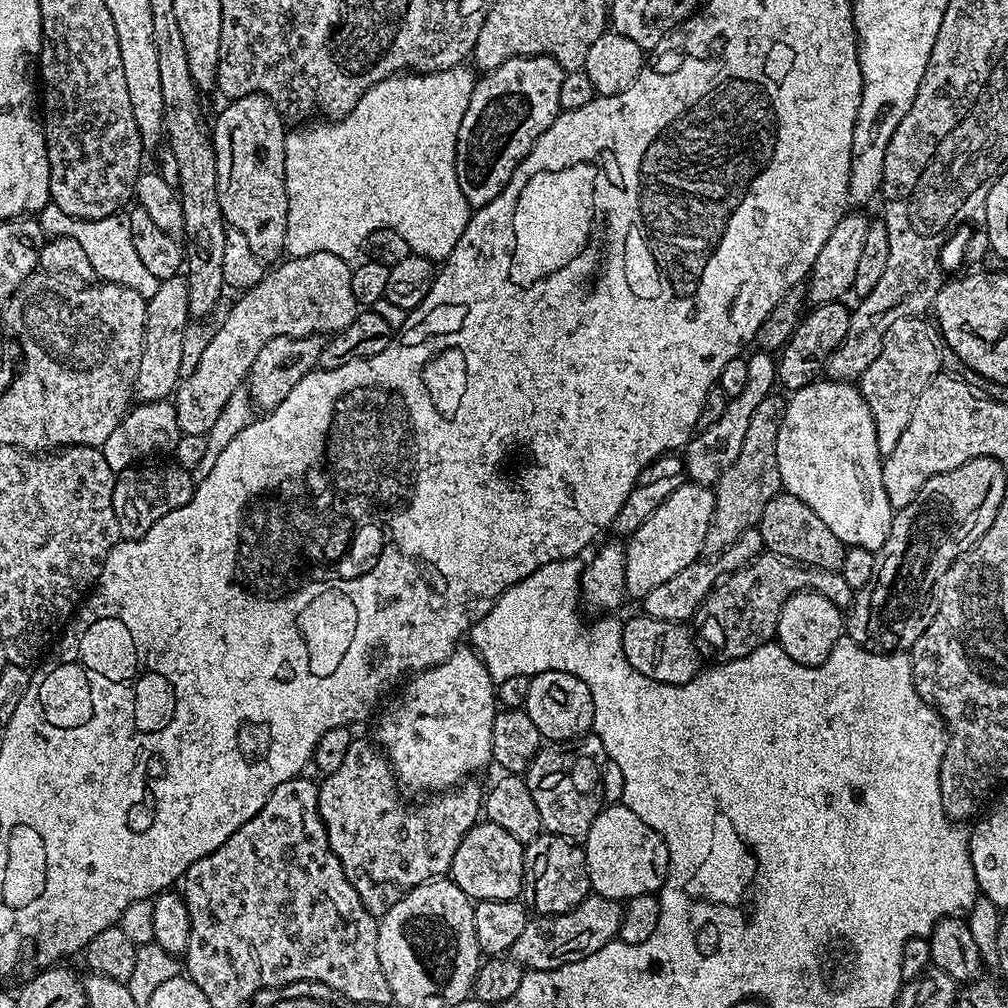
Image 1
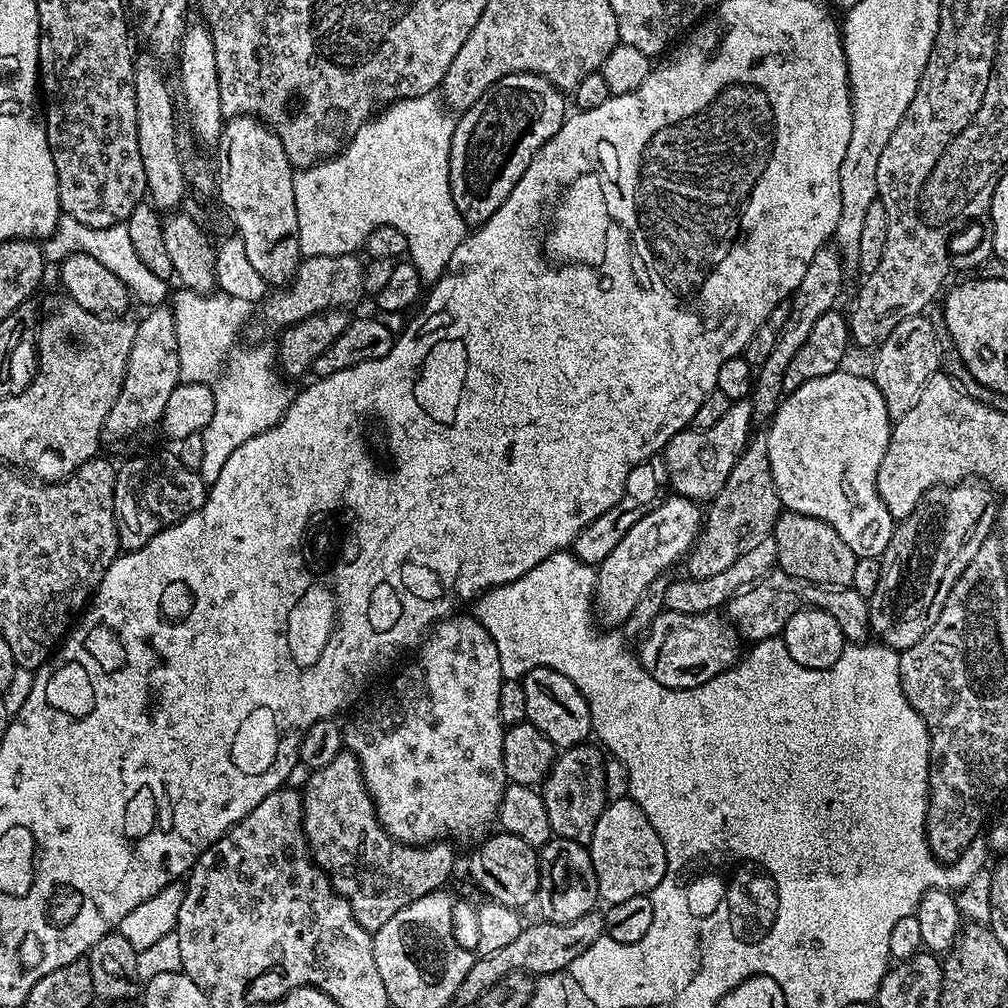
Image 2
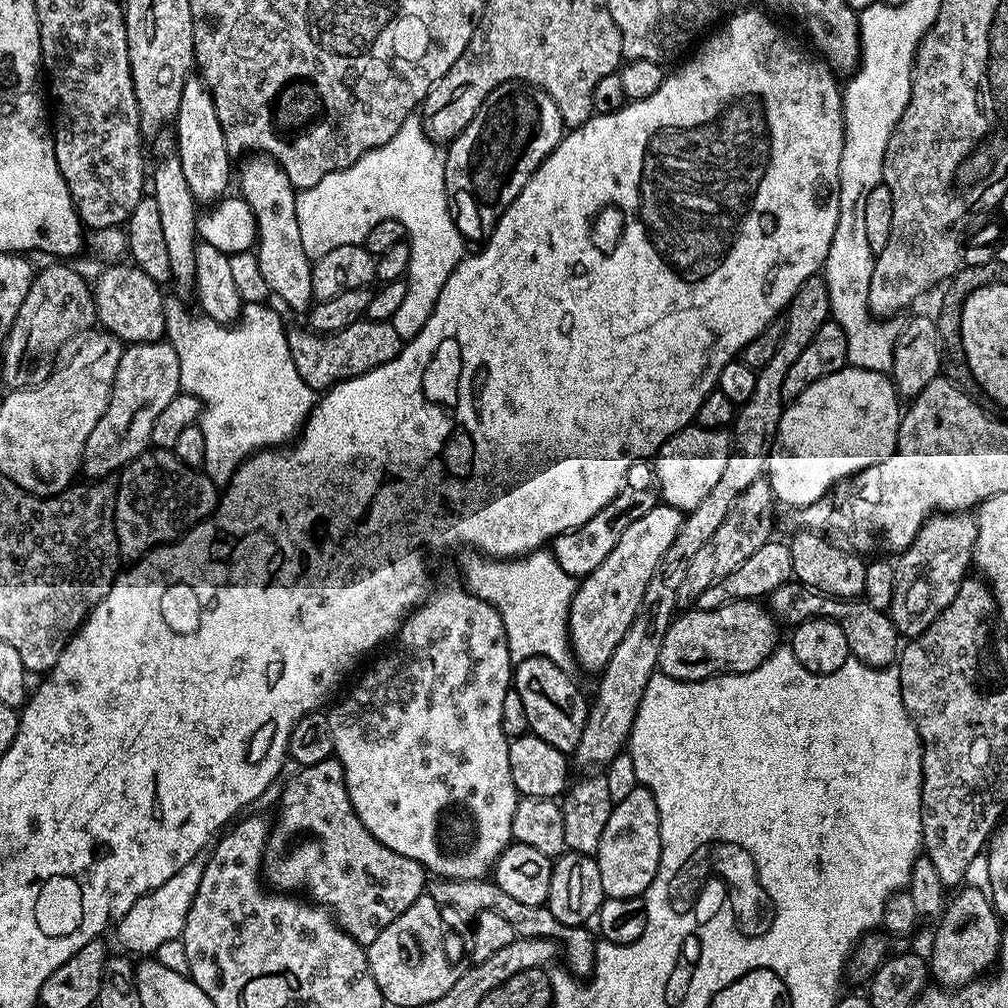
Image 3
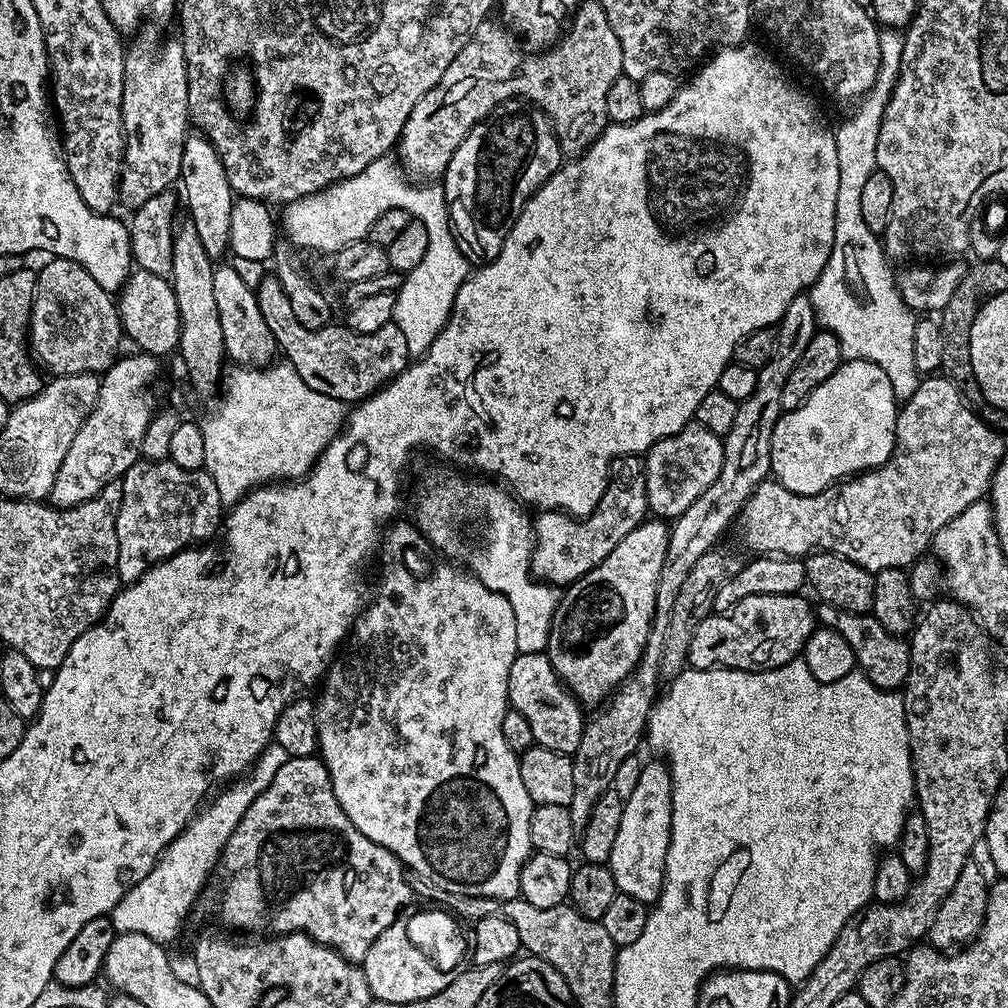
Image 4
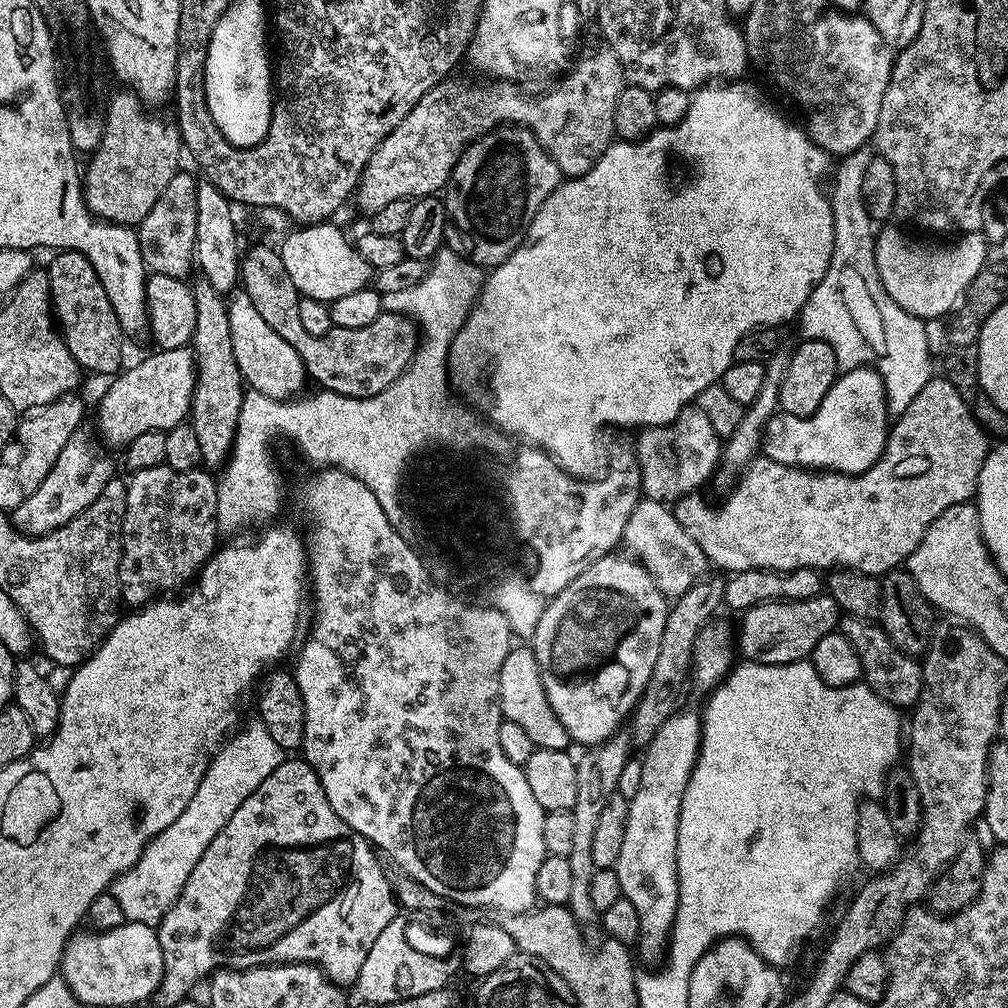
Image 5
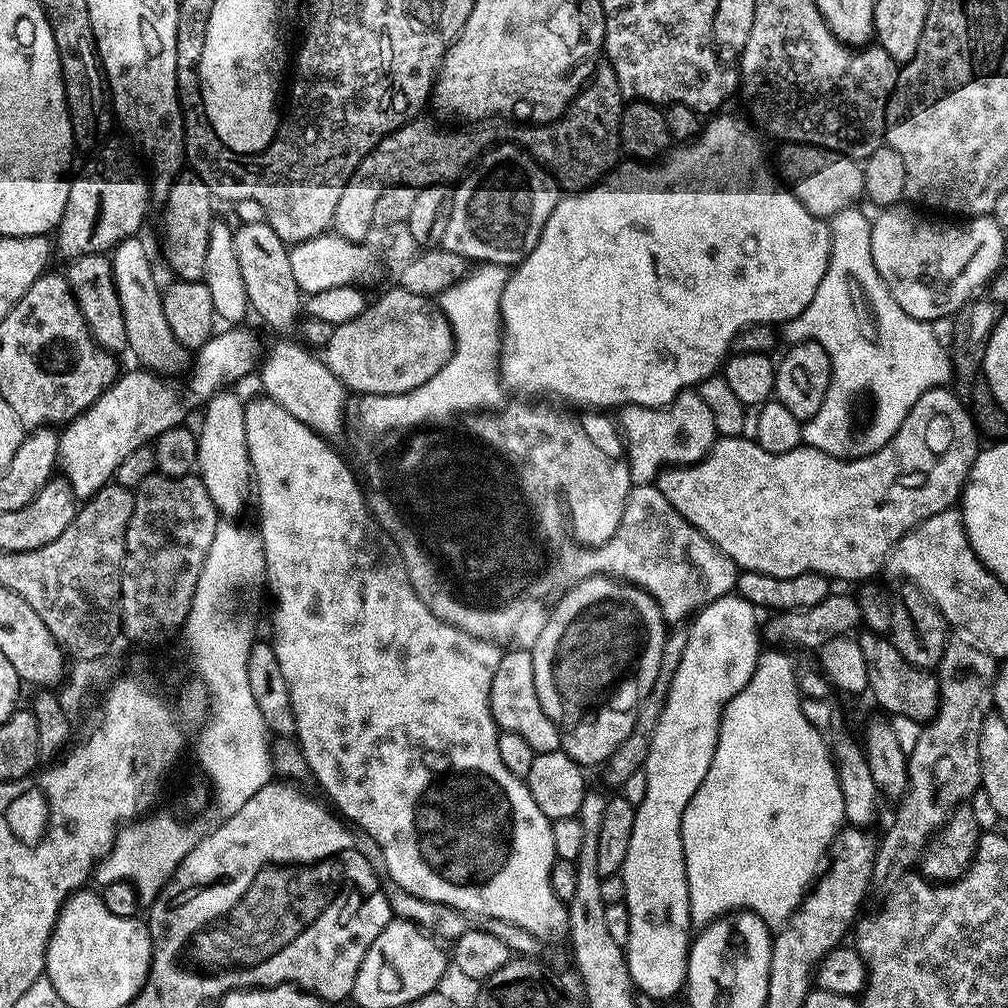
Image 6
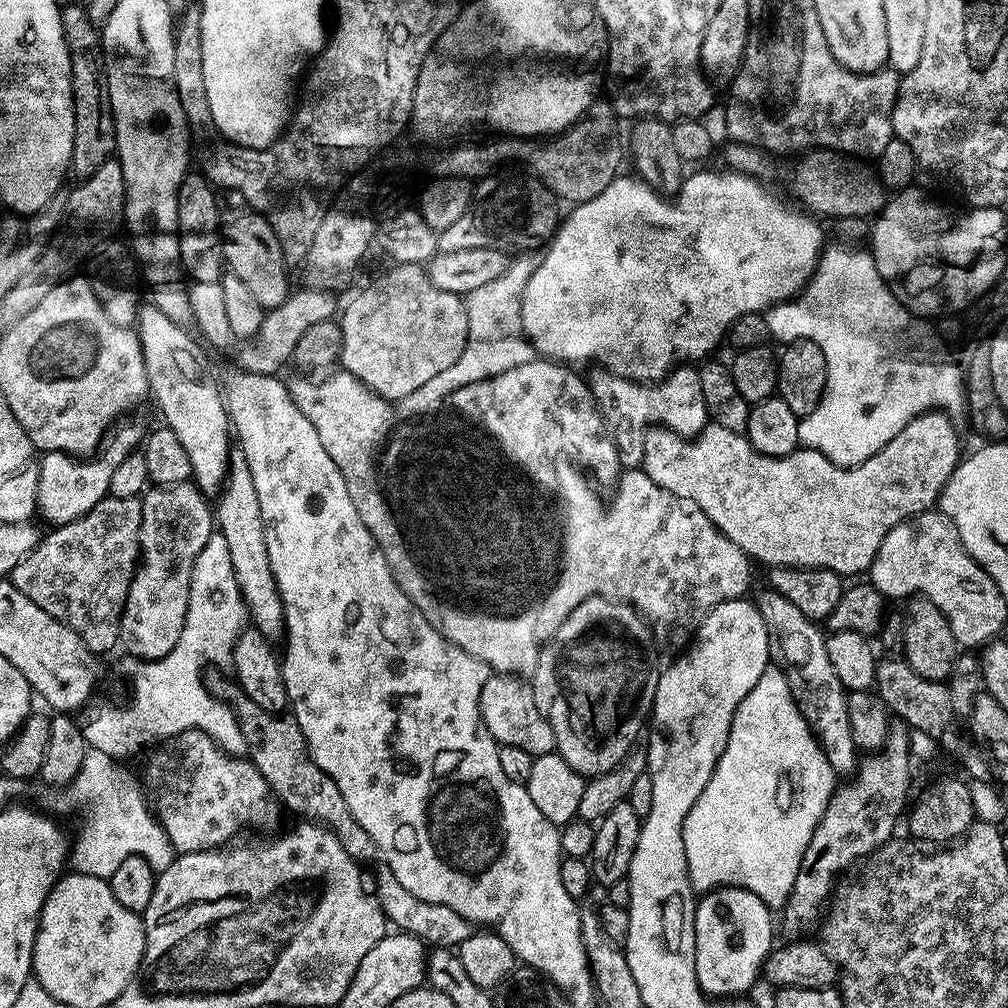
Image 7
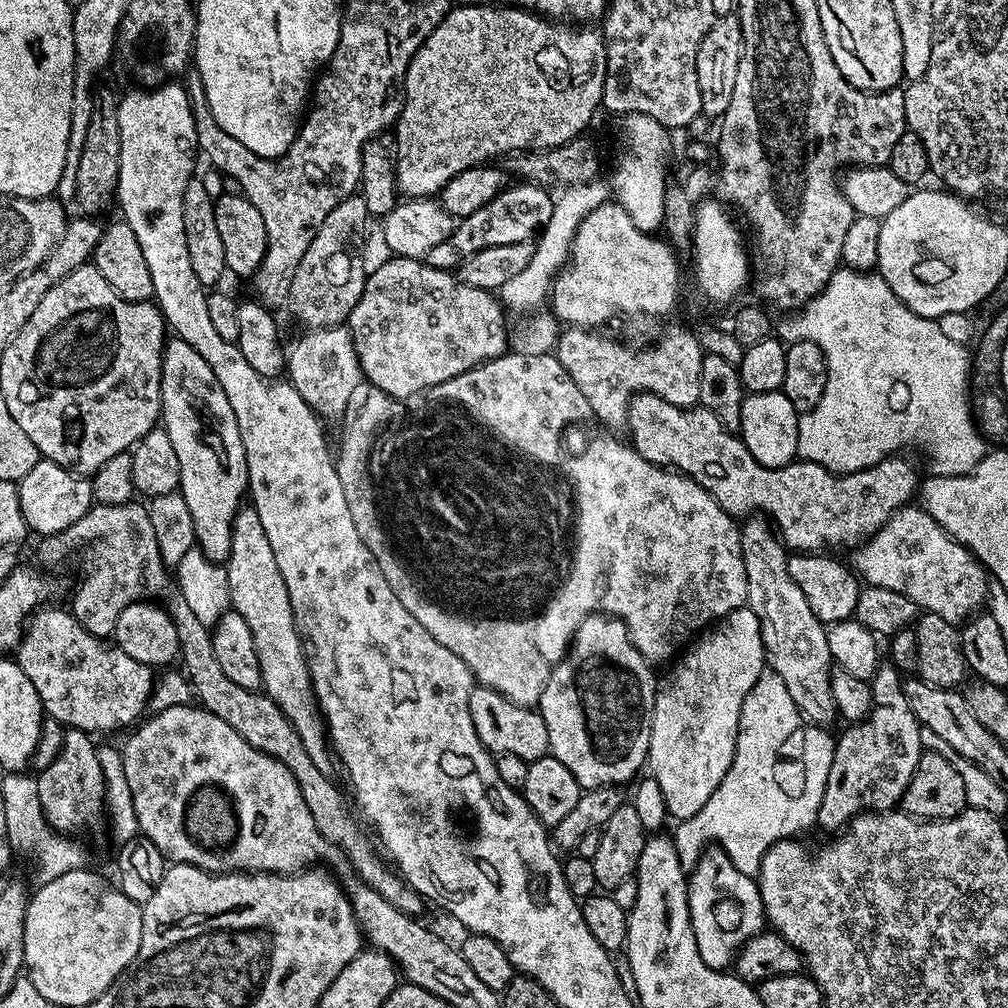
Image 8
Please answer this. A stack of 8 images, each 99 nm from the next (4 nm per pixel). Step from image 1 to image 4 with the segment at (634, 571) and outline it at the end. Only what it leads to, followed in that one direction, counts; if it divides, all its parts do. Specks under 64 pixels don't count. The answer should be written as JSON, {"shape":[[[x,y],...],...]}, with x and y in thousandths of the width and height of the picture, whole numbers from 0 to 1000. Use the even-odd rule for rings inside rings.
{"shape":[[[640,515],[585,569],[559,584],[542,646],[554,673],[576,699],[598,699],[633,661],[647,627],[653,569],[660,558],[664,527],[658,515]]]}

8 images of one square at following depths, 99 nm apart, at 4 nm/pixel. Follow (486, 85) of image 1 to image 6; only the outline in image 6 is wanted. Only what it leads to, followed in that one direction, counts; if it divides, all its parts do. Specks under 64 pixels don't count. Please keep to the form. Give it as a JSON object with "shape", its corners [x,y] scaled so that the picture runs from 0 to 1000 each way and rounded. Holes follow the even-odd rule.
{"shape":[[[494,143],[484,148],[475,159],[472,160],[470,166],[463,173],[456,176],[451,184],[448,191],[448,207],[446,208],[446,220],[442,220],[442,228],[438,232],[436,245],[446,248],[446,252],[454,252],[459,254],[465,260],[479,260],[482,262],[499,262],[501,264],[511,264],[523,254],[526,248],[530,248],[530,244],[534,240],[534,236],[538,232],[538,228],[542,224],[542,220],[546,216],[546,212],[550,212],[550,204],[554,204],[554,200],[558,196],[558,188],[553,183],[549,175],[544,174],[536,162],[527,155],[525,151],[521,151],[519,147],[515,147],[512,143]]]}

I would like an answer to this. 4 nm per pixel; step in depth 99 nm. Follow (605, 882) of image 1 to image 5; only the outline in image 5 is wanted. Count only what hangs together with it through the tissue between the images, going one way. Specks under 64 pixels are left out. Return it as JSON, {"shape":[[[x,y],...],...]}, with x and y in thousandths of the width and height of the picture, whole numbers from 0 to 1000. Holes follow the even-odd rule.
{"shape":[[[672,704],[666,712],[649,728],[637,750],[637,776],[633,780],[633,788],[623,796],[625,808],[621,812],[621,832],[617,835],[617,843],[613,847],[610,863],[615,876],[615,887],[620,889],[629,899],[635,916],[635,927],[638,936],[643,936],[647,944],[656,943],[662,934],[667,916],[673,903],[673,875],[671,874],[671,840],[673,839],[673,815],[677,804],[677,788],[681,788],[681,780],[685,776],[685,768],[690,759],[694,747],[695,707]]]}

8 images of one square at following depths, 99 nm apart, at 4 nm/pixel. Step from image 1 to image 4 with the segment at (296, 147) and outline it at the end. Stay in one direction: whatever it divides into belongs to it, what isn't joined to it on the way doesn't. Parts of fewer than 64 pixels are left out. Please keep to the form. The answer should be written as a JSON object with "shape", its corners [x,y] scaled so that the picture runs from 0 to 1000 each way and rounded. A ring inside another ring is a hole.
{"shape":[[[385,157],[372,159],[355,174],[335,179],[319,190],[285,199],[281,203],[280,230],[286,233],[285,237],[291,243],[295,238],[313,238],[311,251],[329,252],[335,244],[362,237],[370,217],[388,206],[403,208],[406,215],[417,218],[419,224],[423,224],[423,232],[427,234],[427,244],[423,244],[419,260],[415,260],[415,264],[411,264],[411,268],[400,275],[389,313],[389,320],[395,323],[395,327],[399,327],[399,331],[403,331],[408,352],[416,355],[442,323],[450,296],[460,279],[465,277],[466,260],[458,248],[454,248],[448,221],[444,219],[444,201],[439,186],[433,181],[410,181],[398,174],[394,164],[389,164],[387,160]]]}

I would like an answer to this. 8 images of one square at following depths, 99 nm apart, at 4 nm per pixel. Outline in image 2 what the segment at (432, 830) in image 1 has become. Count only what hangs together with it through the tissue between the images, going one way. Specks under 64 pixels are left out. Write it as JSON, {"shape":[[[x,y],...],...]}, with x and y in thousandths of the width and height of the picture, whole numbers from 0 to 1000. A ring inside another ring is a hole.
{"shape":[[[339,744],[335,748],[335,752],[331,752],[331,756],[313,763],[309,767],[310,770],[303,776],[300,781],[300,789],[302,791],[302,829],[306,832],[306,842],[310,845],[310,852],[313,854],[314,859],[325,869],[325,874],[329,877],[336,889],[343,891],[343,895],[347,895],[347,903],[351,903],[351,911],[362,921],[364,925],[373,926],[376,921],[383,919],[383,915],[387,915],[387,911],[391,911],[391,907],[395,907],[395,903],[399,903],[408,893],[419,891],[423,887],[439,882],[440,876],[448,869],[448,860],[452,857],[452,849],[448,846],[449,838],[444,835],[430,835],[424,839],[414,839],[411,837],[400,837],[398,833],[392,833],[389,828],[377,818],[377,813],[373,810],[373,797],[369,795],[369,789],[365,787],[365,781],[361,778],[361,769],[357,763],[355,752],[349,746]]]}

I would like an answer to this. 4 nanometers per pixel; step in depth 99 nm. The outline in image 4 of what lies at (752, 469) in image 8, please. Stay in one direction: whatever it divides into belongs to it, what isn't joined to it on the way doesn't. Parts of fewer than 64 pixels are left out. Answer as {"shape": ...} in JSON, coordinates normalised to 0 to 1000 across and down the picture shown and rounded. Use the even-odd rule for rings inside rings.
{"shape":[[[933,371],[922,372],[920,375],[914,376],[913,382],[907,387],[907,391],[903,396],[896,398],[895,404],[892,406],[889,415],[889,441],[885,447],[885,453],[878,460],[852,469],[838,475],[836,478],[826,479],[824,484],[819,484],[812,490],[804,490],[803,492],[800,490],[788,490],[784,486],[780,486],[780,482],[776,482],[773,476],[769,474],[760,475],[750,483],[748,490],[744,490],[744,494],[739,498],[737,506],[734,507],[732,513],[734,532],[738,535],[739,542],[746,547],[746,550],[773,550],[775,552],[798,554],[813,546],[815,548],[830,548],[833,552],[843,554],[843,558],[855,562],[866,569],[880,563],[900,564],[922,547],[925,534],[931,530],[931,526],[935,526],[935,522],[938,522],[938,518],[950,514],[950,510],[954,510],[954,506],[958,506],[958,502],[977,495],[978,489],[984,483],[984,472],[988,468],[988,461],[997,455],[998,452],[996,437],[997,434],[992,429],[979,423],[973,417],[973,414],[957,400],[953,389],[943,378]]]}

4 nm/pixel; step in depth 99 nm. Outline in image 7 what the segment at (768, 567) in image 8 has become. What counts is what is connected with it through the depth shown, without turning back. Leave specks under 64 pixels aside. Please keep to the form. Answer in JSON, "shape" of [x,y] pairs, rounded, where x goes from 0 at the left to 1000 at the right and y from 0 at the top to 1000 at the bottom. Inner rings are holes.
{"shape":[[[758,585],[752,594],[752,602],[756,617],[760,617],[765,658],[778,666],[788,696],[813,738],[819,756],[823,756],[825,765],[833,772],[844,771],[849,765],[851,743],[847,724],[843,724],[843,707],[839,704],[841,687],[835,677],[831,677],[827,661],[823,661],[823,653],[819,650],[819,631],[814,620],[796,609],[788,597],[765,585]]]}

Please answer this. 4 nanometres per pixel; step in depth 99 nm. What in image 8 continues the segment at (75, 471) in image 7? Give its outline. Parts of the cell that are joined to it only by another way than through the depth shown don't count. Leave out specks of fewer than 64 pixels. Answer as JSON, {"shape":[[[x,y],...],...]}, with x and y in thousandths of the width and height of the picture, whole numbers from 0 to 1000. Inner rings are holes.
{"shape":[[[41,454],[34,466],[26,470],[18,478],[20,486],[20,501],[29,525],[37,528],[37,533],[57,532],[62,526],[73,522],[77,514],[81,514],[91,505],[91,478],[82,471],[68,468],[53,456]]]}

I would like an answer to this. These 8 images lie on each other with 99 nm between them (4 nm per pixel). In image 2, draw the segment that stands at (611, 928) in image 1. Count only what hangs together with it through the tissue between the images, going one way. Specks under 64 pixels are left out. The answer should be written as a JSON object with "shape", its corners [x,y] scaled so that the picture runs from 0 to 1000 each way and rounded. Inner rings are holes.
{"shape":[[[591,903],[577,907],[577,911],[573,911],[569,915],[535,916],[525,916],[516,924],[514,931],[510,931],[510,935],[504,936],[501,940],[493,942],[491,946],[482,946],[469,951],[466,966],[462,966],[458,978],[454,978],[451,995],[453,997],[471,997],[478,990],[478,986],[482,986],[482,982],[486,982],[486,978],[490,978],[490,974],[502,970],[502,966],[523,964],[529,969],[535,970],[558,962],[562,958],[565,958],[565,954],[569,954],[569,950],[573,950],[573,946],[577,946],[577,942],[585,942],[585,938],[589,938],[589,935],[593,935],[593,931],[599,928],[599,911]]]}

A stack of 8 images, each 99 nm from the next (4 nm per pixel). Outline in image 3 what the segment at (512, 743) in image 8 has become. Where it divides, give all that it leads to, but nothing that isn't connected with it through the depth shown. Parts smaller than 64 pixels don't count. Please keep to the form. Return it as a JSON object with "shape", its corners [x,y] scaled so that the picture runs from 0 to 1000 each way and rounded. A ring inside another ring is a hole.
{"shape":[[[537,651],[517,655],[510,663],[510,686],[518,691],[527,729],[538,732],[538,736],[546,736],[546,740],[561,748],[570,747],[585,701],[581,690],[579,694],[574,681],[567,674],[564,668],[546,657],[546,653]]]}

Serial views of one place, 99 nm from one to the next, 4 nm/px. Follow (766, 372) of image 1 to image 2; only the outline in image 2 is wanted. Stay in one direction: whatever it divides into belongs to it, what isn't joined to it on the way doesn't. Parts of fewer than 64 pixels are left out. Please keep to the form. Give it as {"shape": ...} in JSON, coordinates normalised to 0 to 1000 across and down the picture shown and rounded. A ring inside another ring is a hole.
{"shape":[[[745,396],[731,397],[709,423],[704,423],[704,427],[688,427],[684,423],[669,431],[657,449],[659,464],[667,479],[666,487],[672,492],[691,498],[706,497],[716,486],[720,474],[724,474],[729,466],[732,454],[747,432],[746,420],[748,414]]]}

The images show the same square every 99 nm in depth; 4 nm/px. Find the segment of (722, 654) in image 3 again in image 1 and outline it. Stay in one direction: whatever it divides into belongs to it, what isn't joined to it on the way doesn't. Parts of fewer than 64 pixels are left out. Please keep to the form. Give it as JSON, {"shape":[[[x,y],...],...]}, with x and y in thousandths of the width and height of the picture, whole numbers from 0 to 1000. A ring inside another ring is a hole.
{"shape":[[[632,609],[617,619],[617,645],[621,657],[625,657],[633,669],[641,669],[641,673],[658,679],[680,679],[694,670],[696,658],[689,638],[688,624],[682,618],[657,617]]]}

